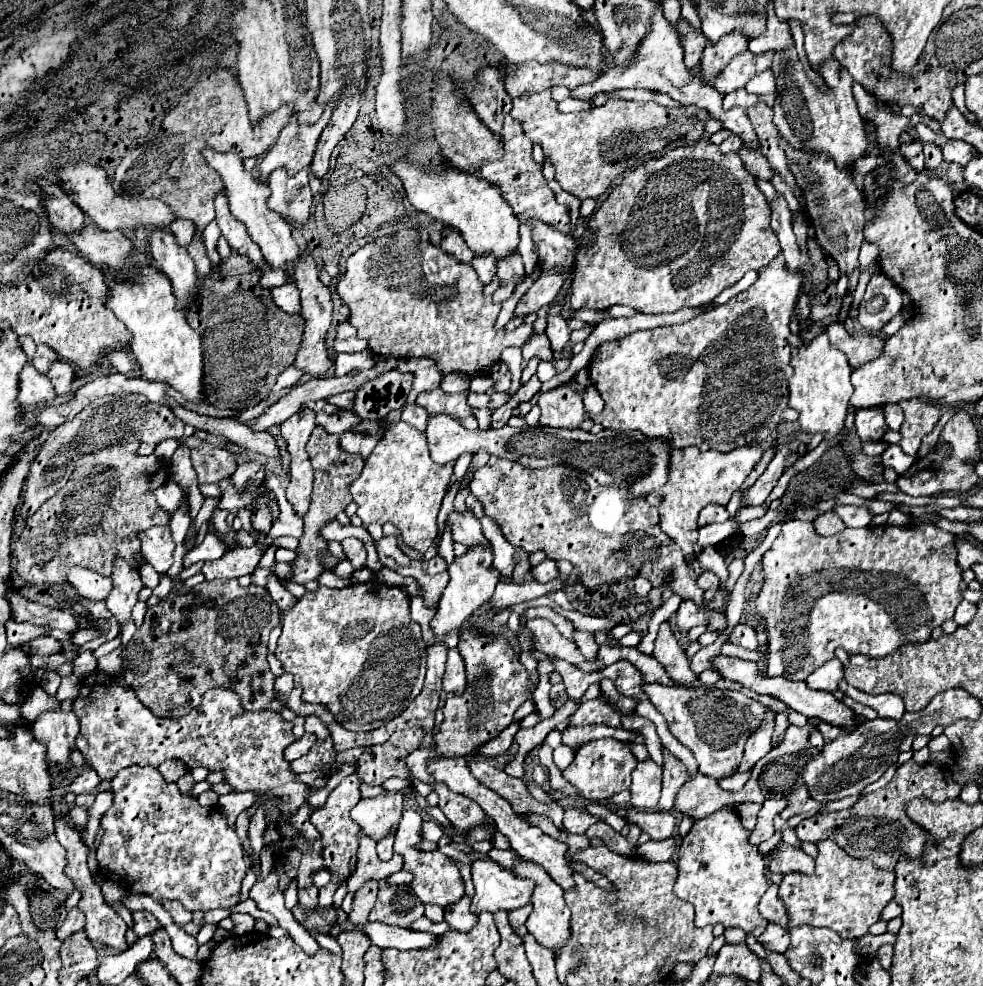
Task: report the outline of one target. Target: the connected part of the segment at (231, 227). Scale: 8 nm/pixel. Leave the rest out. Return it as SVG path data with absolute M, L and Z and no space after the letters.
M218 194L218 198L216 198L216 222L218 222L220 230L222 230L222 236L228 240L230 248L238 250L238 254L248 256L250 262L256 264L256 268L266 266L266 260L264 260L258 244L252 242L252 238L248 236L244 224L234 220L234 216L230 214L228 200L226 200L224 194Z

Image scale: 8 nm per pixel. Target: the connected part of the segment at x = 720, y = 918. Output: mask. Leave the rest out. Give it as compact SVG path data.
M724 806L692 824L690 832L682 836L676 850L678 878L674 894L680 900L692 902L696 908L696 926L722 924L726 928L742 928L746 934L758 938L768 922L758 912L762 894L772 886L764 874L764 856L758 846L748 842L750 832L740 824L740 816L732 806Z

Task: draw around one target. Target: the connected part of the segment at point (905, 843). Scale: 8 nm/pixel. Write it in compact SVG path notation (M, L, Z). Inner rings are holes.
M912 760L904 762L898 766L894 778L880 790L862 796L854 806L840 810L840 812L830 812L830 814L820 814L814 818L806 818L796 826L796 834L802 842L824 842L824 840L834 840L842 850L846 850L852 858L860 860L870 860L876 868L892 872L896 862L900 858L908 860L918 860L924 852L924 846L928 842L928 832L912 822L906 814L908 802L914 798L928 798L934 804L940 804L948 798L958 798L960 796L960 782L952 778L952 770L948 766L934 766L932 762L920 766L914 764Z

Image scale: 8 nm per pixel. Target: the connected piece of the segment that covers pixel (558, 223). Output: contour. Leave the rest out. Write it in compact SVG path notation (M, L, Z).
M506 116L502 140L504 140L504 158L494 162L494 164L484 164L482 166L482 178L500 186L504 200L512 206L514 214L520 220L526 220L526 218L534 216L534 218L540 218L542 222L548 222L550 226L554 226L562 234L572 236L572 232L570 232L570 210L556 202L556 196L548 188L540 166L532 160L532 142L524 136L524 130L520 128L520 122Z

